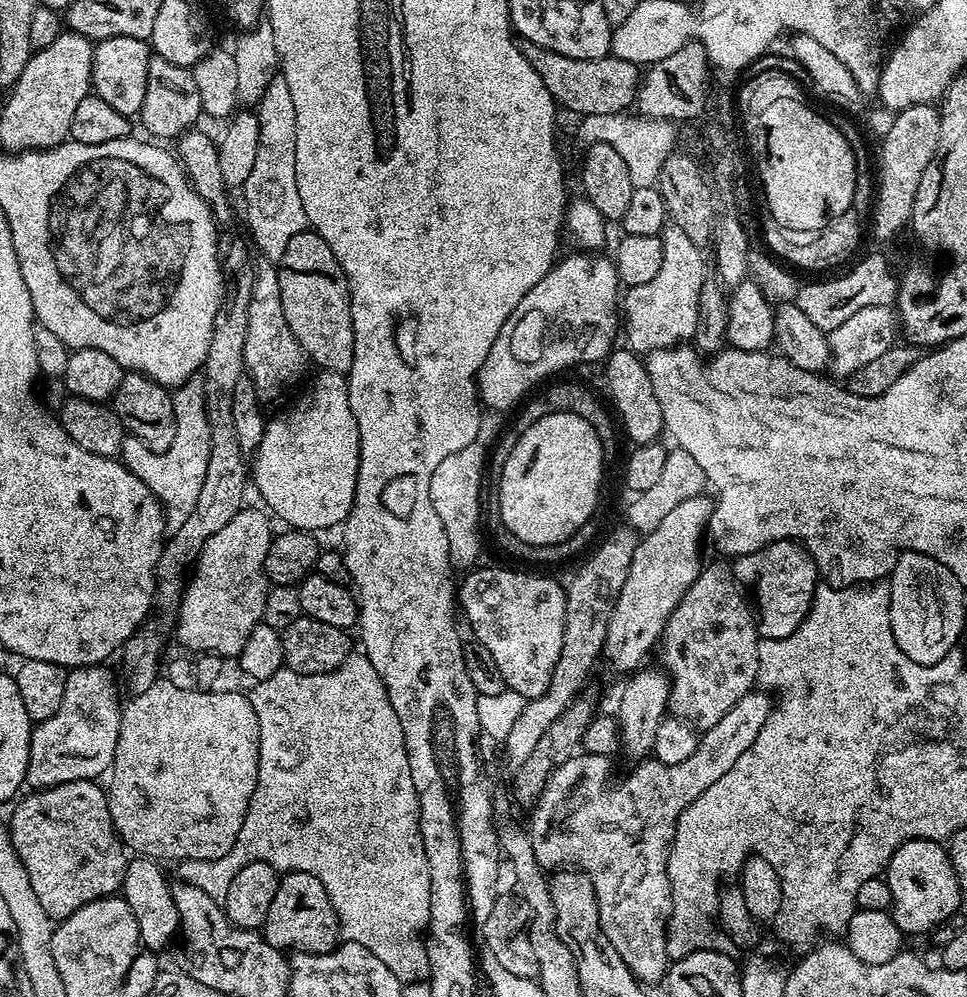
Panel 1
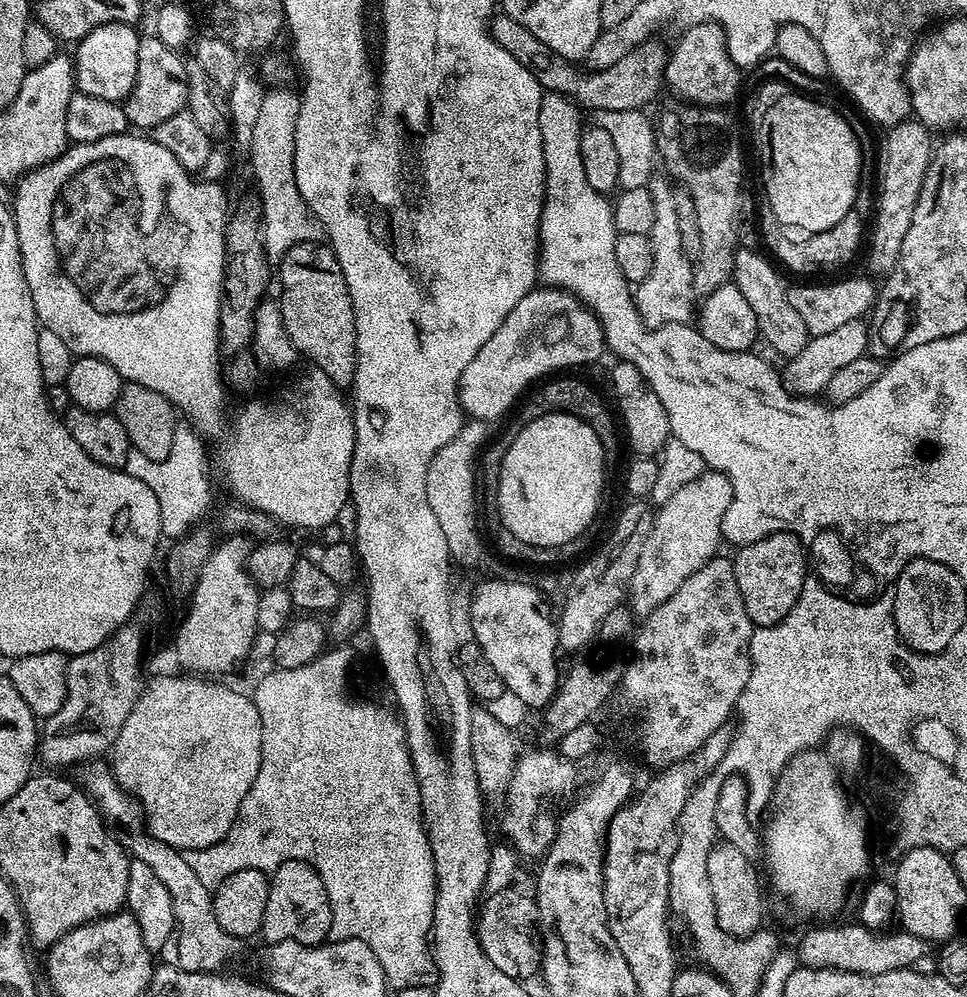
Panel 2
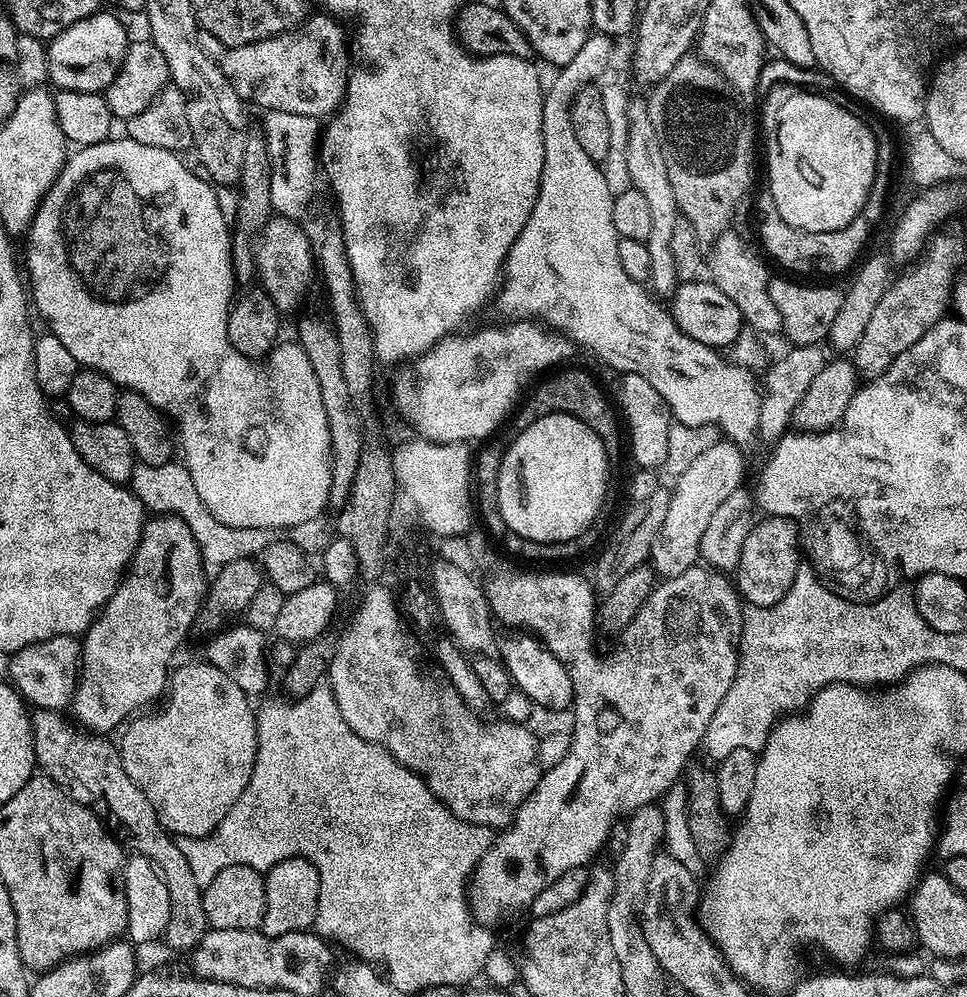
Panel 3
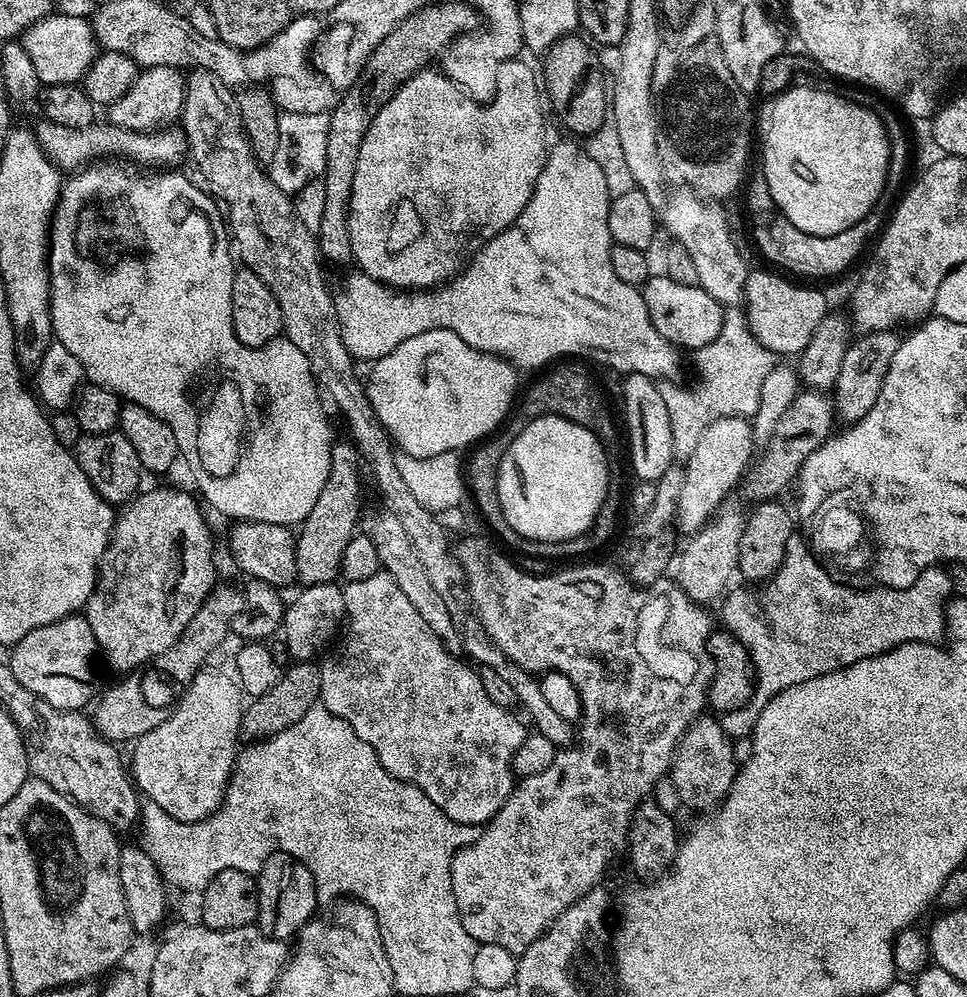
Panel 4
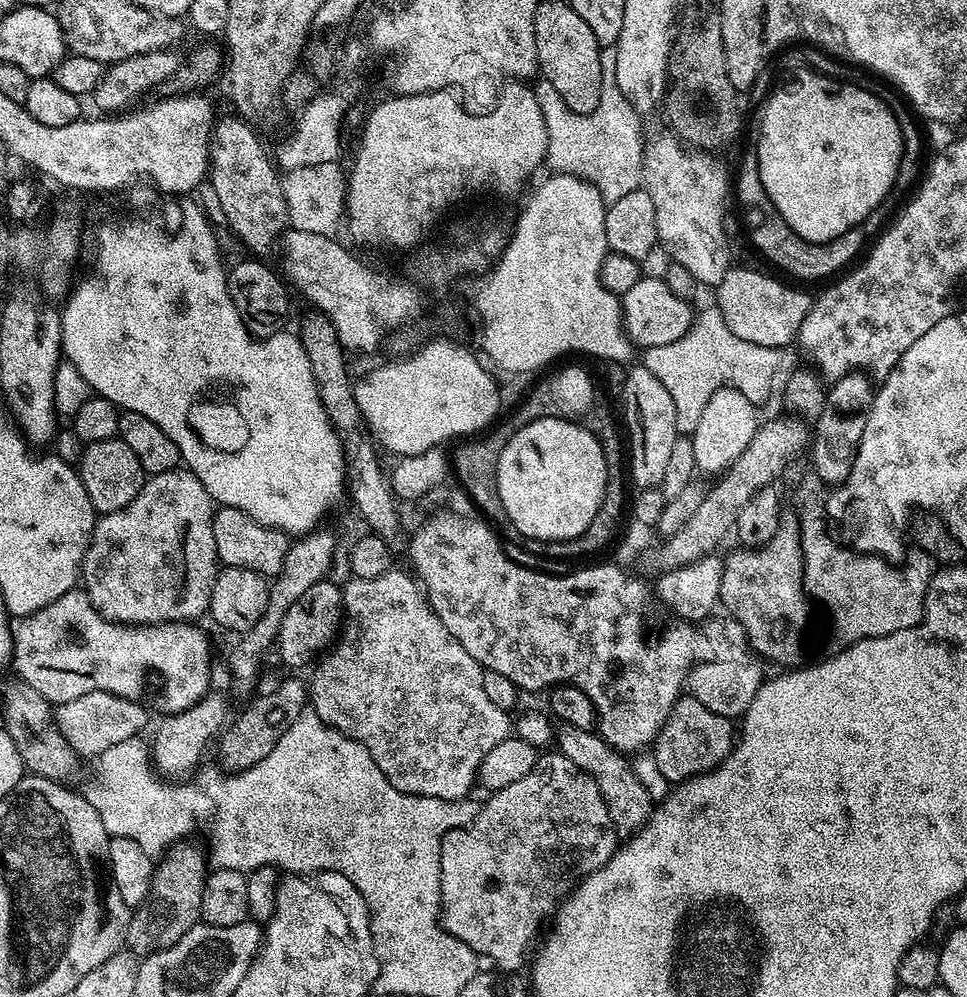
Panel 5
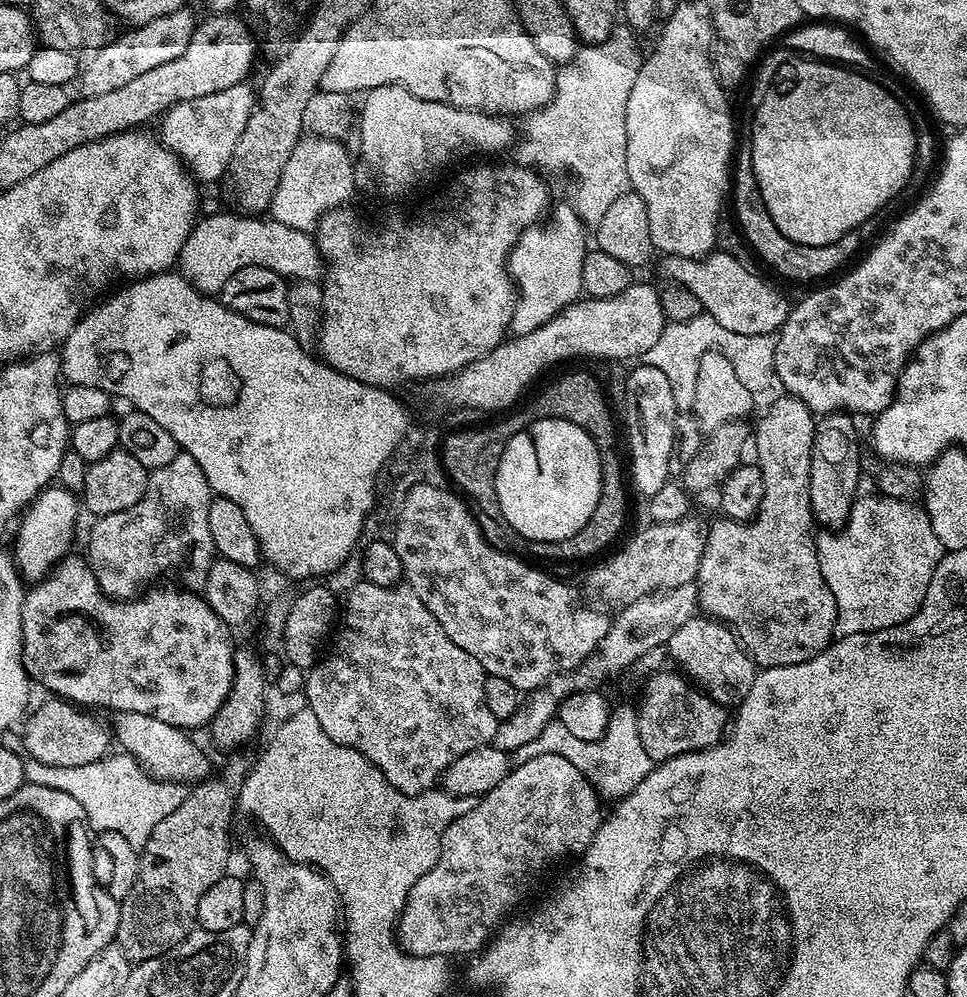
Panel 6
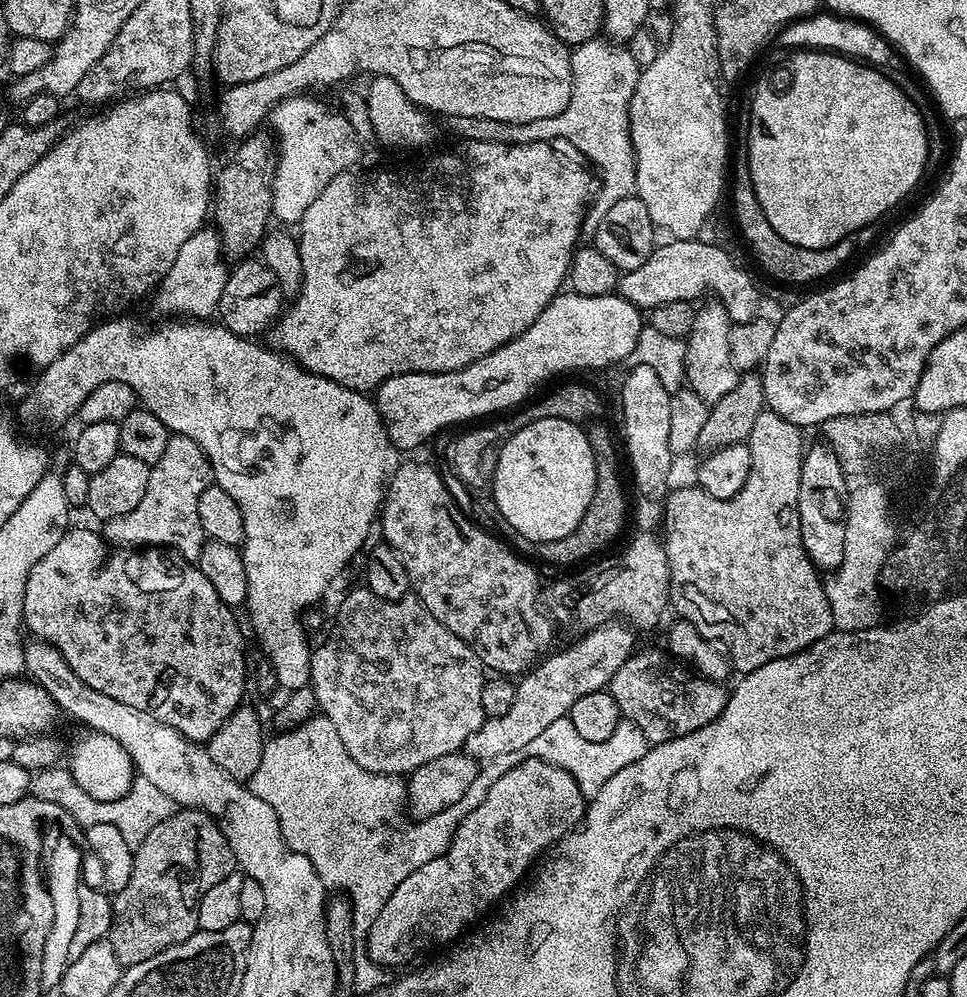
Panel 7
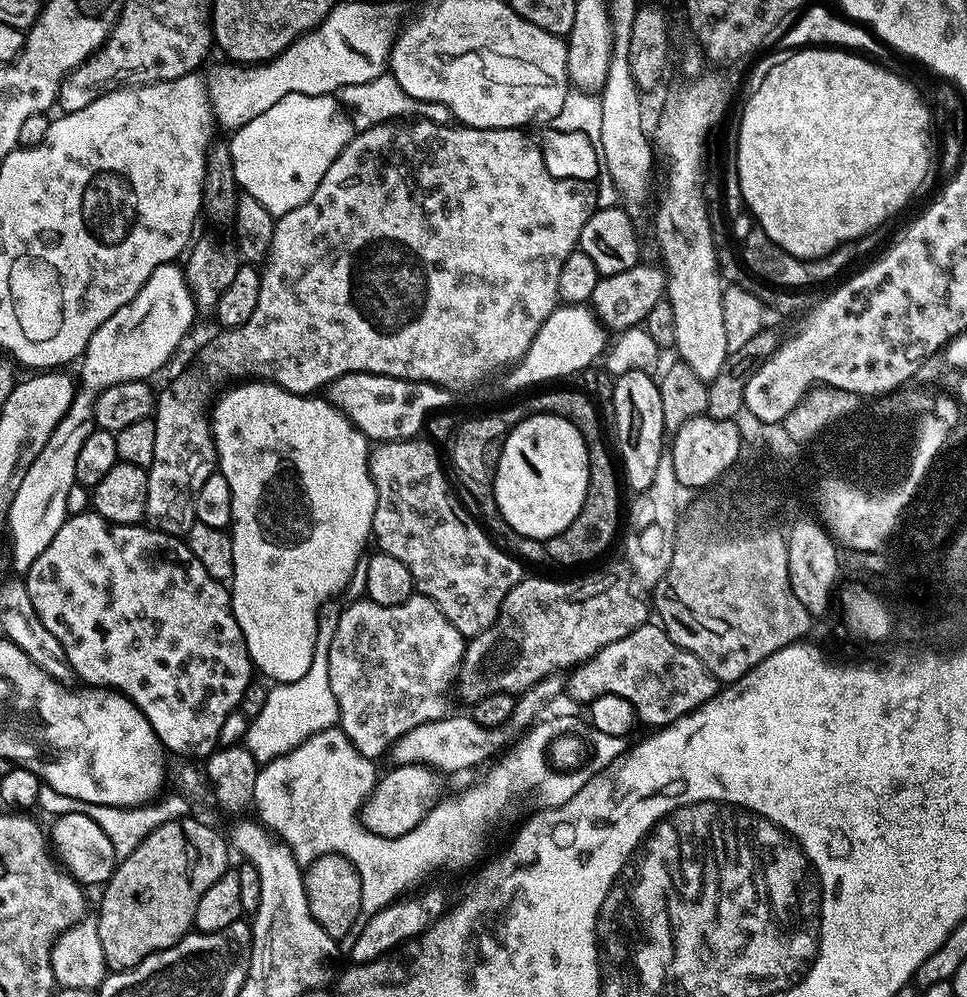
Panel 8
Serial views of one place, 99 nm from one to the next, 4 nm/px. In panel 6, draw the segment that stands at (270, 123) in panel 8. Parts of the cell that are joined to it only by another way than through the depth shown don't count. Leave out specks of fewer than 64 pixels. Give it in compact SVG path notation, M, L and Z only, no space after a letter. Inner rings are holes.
M321 136L300 139L298 146L294 146L294 154L290 154L290 162L286 162L286 170L282 170L280 189L272 199L271 219L282 222L282 226L311 233L327 212L343 209L356 188L356 176L358 180L353 153L351 156L344 146L341 141Z

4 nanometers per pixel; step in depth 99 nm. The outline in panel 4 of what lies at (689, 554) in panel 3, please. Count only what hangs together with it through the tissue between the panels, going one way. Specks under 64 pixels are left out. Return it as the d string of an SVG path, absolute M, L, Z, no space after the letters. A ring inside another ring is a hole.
M743 415L723 416L712 423L698 438L694 454L686 457L683 465L684 481L682 498L678 498L675 527L687 534L695 534L715 515L724 500L729 499L732 487L741 483L742 477L749 471L748 459L752 456L754 441L751 423Z

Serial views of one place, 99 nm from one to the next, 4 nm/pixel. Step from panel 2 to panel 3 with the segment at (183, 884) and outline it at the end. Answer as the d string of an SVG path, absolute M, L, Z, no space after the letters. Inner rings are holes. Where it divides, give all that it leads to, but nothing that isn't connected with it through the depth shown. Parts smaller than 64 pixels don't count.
M36 708L31 713L32 717L32 741L34 742L34 754L36 755L36 768L48 779L53 780L58 787L65 792L72 800L86 805L92 813L104 821L104 827L111 832L114 839L120 843L129 853L146 858L154 870L162 878L170 894L170 922L166 922L163 943L168 943L176 952L191 953L197 942L203 938L204 933L209 931L206 910L202 910L202 898L204 893L194 882L194 874L190 871L190 865L178 850L175 839L158 822L154 806L150 806L150 798L134 786L130 774L122 766L119 747L112 744L107 735L93 734L87 730L81 730L67 715L50 708Z

